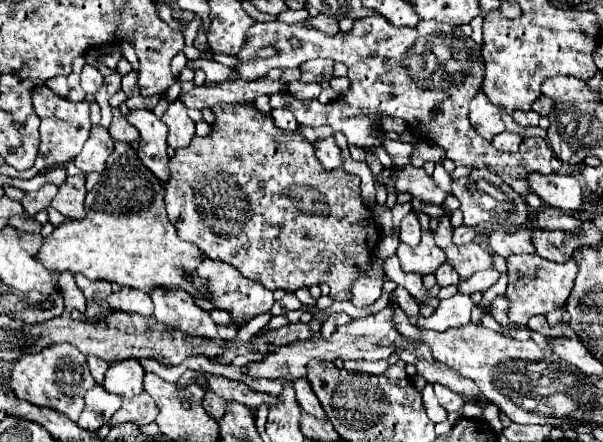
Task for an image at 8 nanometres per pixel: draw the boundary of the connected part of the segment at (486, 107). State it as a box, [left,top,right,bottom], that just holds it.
[469,93,505,141]

